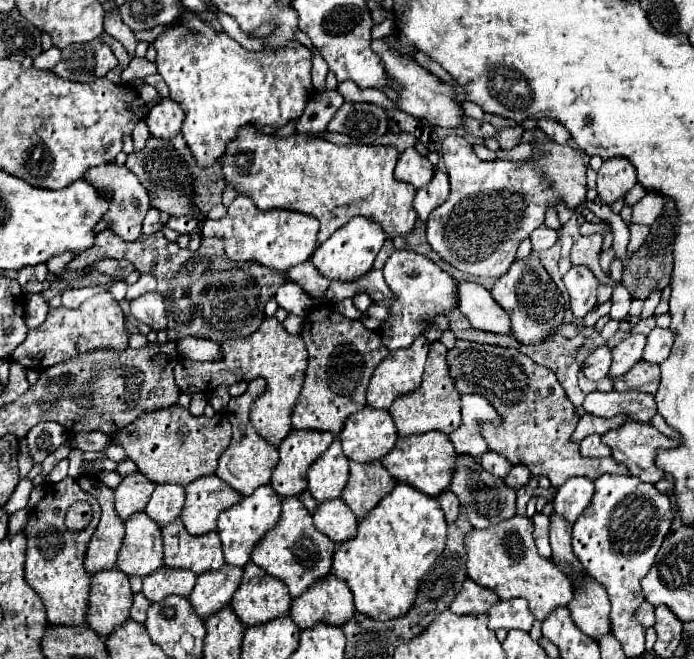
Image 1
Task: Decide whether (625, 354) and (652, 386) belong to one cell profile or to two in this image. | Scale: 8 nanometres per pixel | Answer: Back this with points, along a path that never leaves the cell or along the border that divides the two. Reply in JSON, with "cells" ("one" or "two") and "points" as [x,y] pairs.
{"cells":"two","points":[[613,379],[626,374],[634,364],[643,359]]}

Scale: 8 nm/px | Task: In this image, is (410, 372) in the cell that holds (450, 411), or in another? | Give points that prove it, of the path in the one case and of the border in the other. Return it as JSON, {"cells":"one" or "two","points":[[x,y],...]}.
{"cells":"two","points":[[389,410],[397,397],[413,392],[422,383],[429,344]]}

